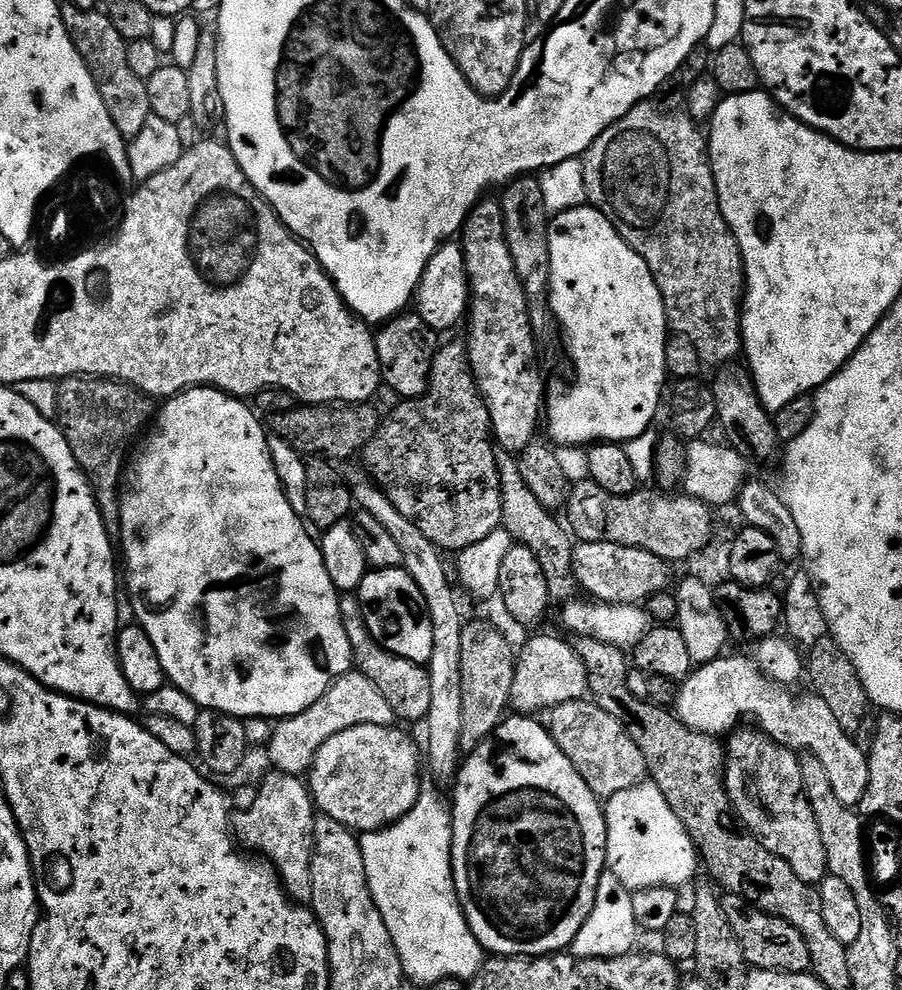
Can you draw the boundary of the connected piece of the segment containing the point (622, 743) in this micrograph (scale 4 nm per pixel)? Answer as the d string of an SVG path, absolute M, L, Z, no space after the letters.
M591 699L566 701L547 709L546 727L552 740L597 797L607 798L621 789L639 784L648 776L641 752L624 732L624 725Z

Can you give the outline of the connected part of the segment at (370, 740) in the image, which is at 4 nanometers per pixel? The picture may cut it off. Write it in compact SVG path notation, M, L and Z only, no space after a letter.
M356 724L341 728L333 731L313 754L306 775L307 788L315 807L333 824L343 824L360 834L375 832L416 803L418 787L413 741L394 727Z

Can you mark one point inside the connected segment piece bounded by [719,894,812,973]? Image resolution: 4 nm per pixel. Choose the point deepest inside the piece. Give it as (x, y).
(769, 944)

